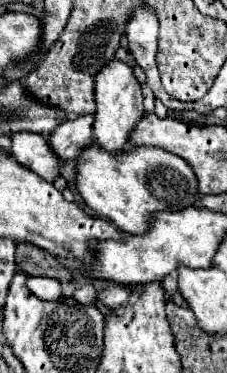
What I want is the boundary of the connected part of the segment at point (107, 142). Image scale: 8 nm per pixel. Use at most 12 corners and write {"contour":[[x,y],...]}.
{"contour":[[113,57],[95,75],[95,141],[121,151],[143,113],[133,69]]}

